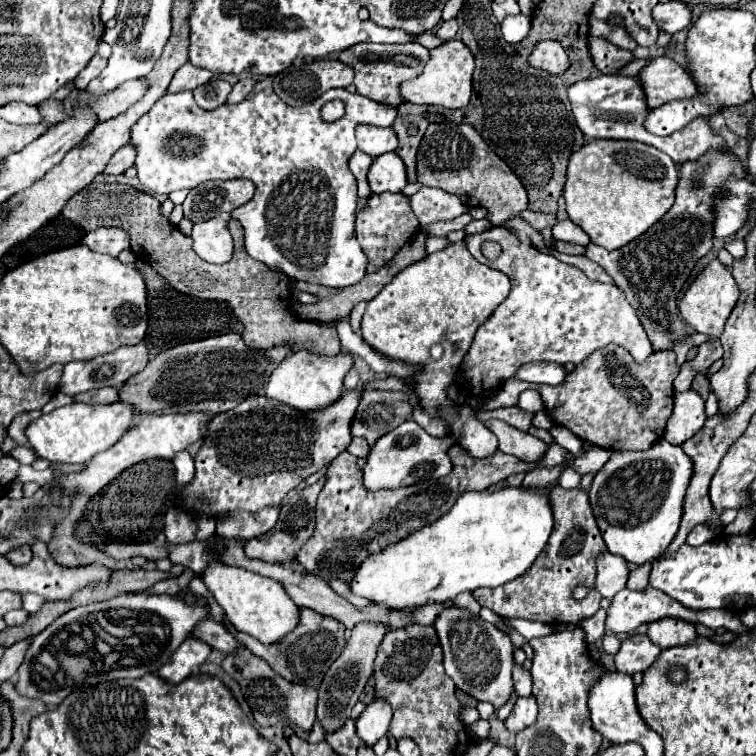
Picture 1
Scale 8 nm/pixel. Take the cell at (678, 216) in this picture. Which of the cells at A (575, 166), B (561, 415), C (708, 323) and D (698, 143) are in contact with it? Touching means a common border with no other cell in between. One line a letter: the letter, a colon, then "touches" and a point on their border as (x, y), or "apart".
A: touches (649, 227)
B: touches (664, 350)
C: touches (680, 314)
D: touches (703, 154)

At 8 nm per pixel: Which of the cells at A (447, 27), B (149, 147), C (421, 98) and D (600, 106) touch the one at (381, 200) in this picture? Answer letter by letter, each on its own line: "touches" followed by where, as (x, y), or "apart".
A: apart
B: touches (359, 241)
C: apart
D: apart

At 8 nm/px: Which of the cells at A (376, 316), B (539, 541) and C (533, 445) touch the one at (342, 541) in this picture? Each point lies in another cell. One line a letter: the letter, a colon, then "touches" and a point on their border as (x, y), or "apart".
A: touches (472, 456)
B: touches (421, 527)
C: touches (515, 456)

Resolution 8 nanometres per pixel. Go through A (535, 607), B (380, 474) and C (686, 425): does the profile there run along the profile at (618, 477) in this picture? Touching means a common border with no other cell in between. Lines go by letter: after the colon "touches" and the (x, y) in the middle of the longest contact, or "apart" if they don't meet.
A: touches (596, 520)
B: apart
C: touches (670, 442)

